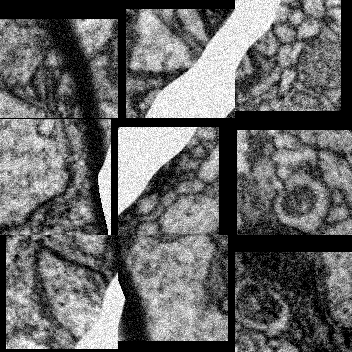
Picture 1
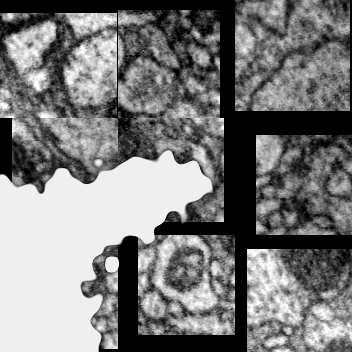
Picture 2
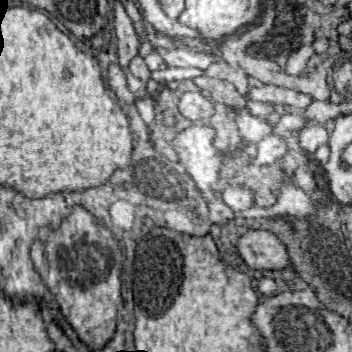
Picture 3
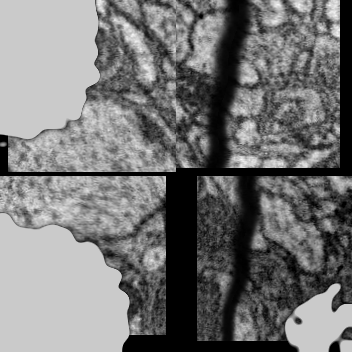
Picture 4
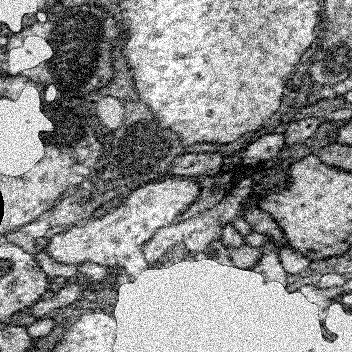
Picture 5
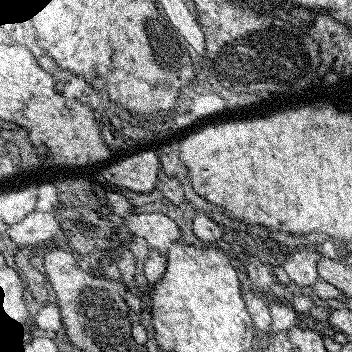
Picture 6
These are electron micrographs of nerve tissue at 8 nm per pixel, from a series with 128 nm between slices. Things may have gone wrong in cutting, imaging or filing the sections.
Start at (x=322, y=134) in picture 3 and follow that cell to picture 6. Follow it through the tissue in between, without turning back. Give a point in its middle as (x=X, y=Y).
(x=12, y=202)

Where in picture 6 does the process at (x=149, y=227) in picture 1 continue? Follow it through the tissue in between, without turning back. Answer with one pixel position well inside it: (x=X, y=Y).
(x=0, y=80)

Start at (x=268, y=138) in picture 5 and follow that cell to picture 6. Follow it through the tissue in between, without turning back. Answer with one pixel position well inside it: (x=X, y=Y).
(x=203, y=227)

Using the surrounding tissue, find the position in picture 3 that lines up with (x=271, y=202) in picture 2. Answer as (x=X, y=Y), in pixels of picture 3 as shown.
(x=263, y=119)

